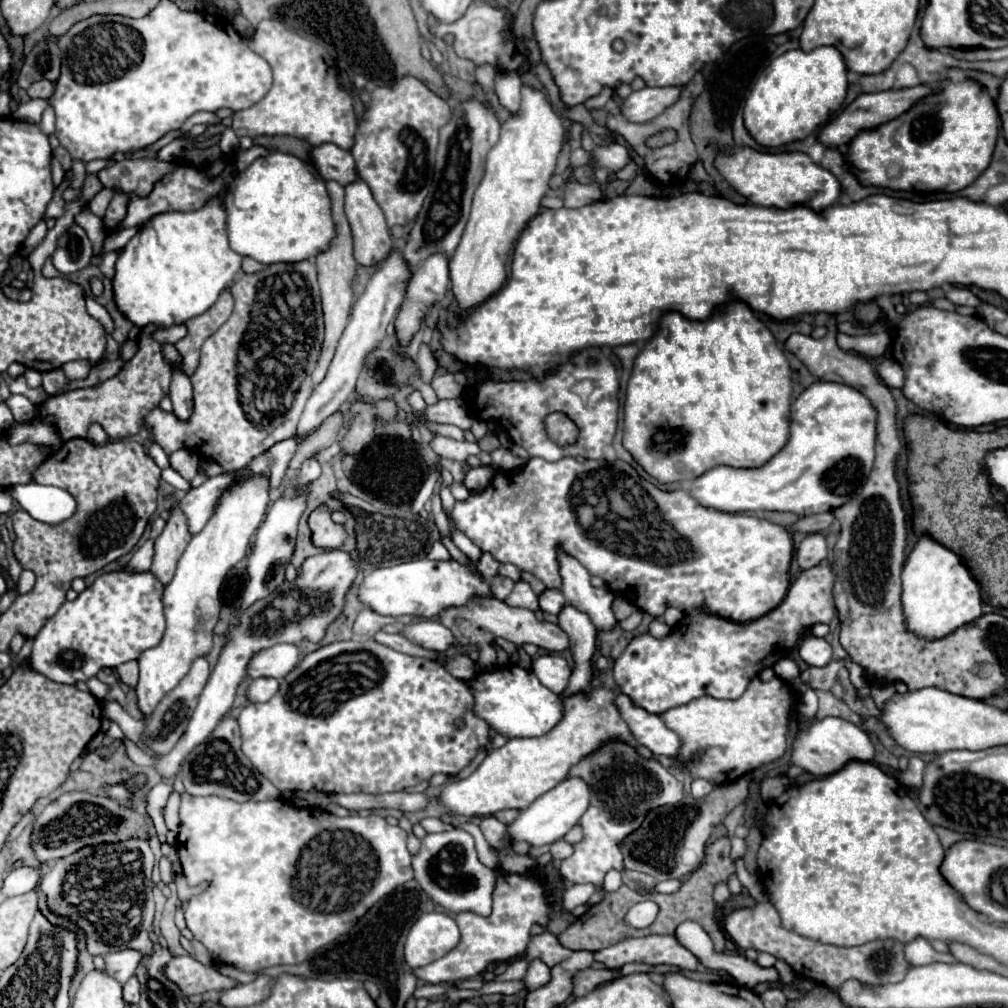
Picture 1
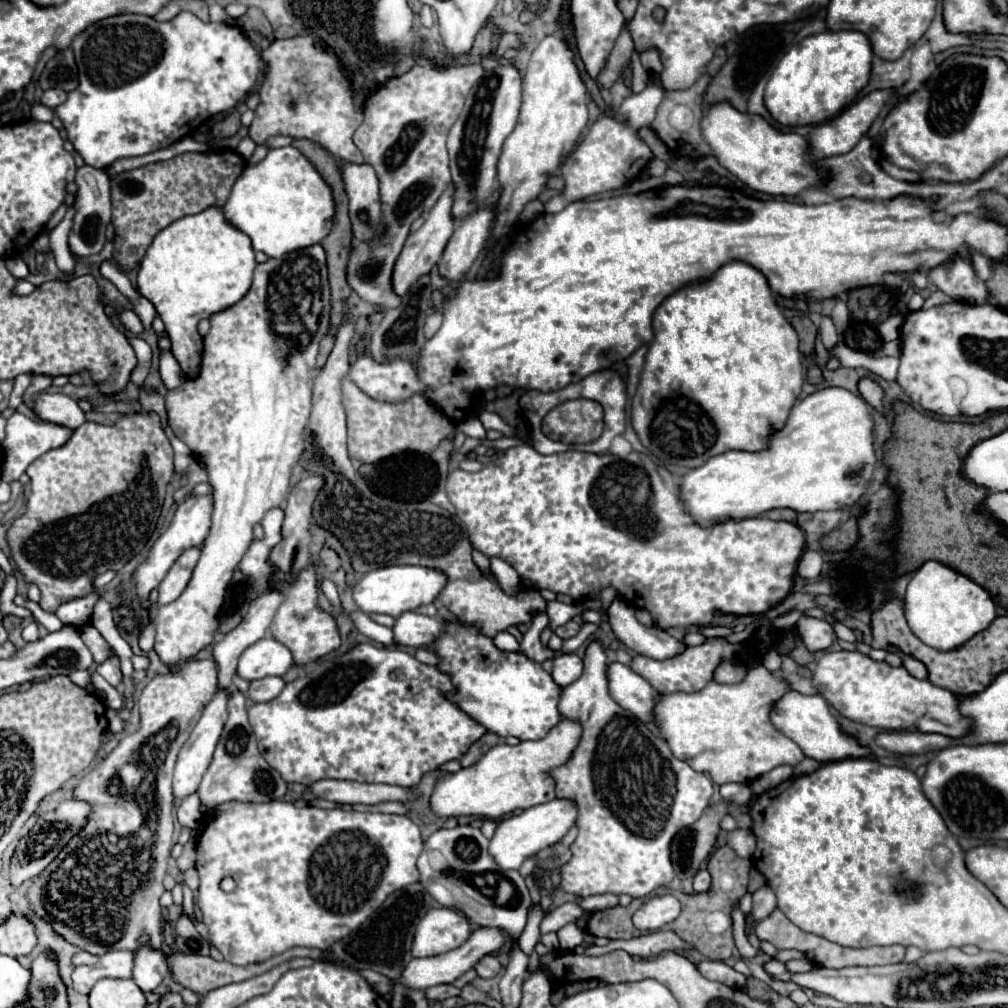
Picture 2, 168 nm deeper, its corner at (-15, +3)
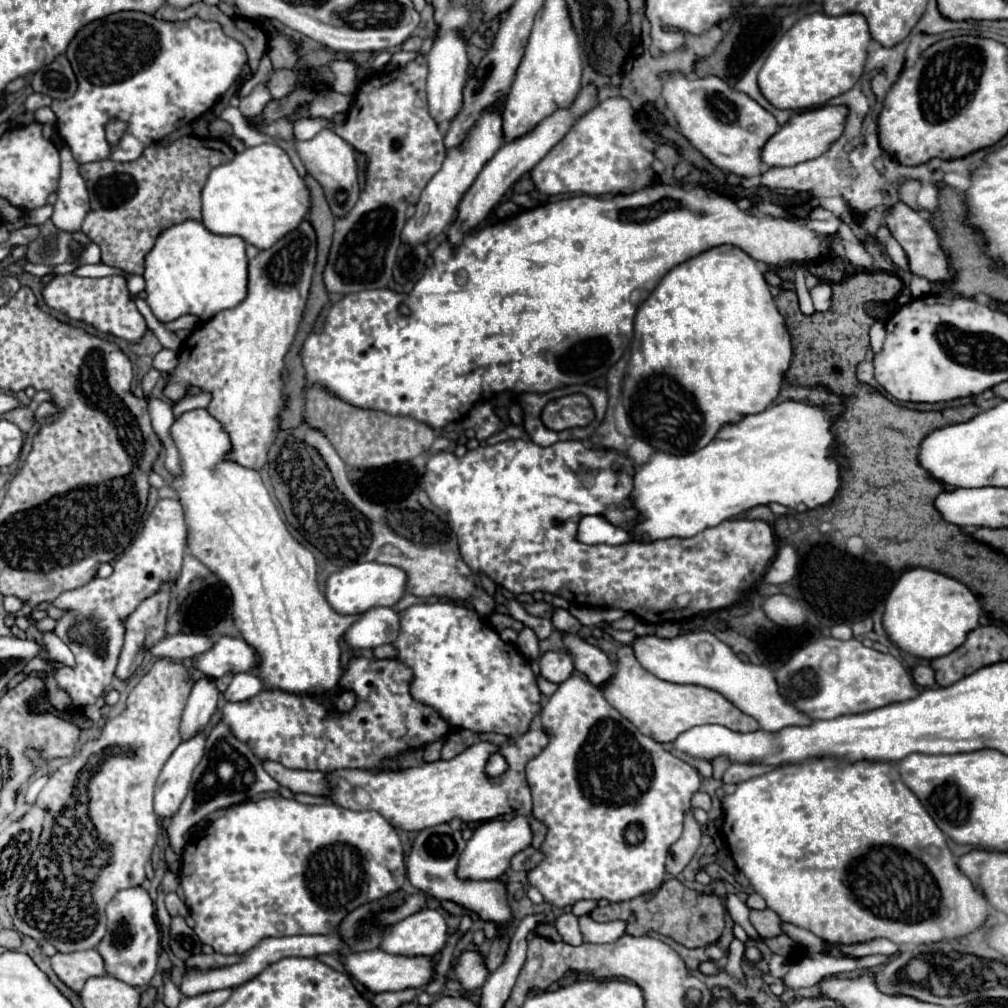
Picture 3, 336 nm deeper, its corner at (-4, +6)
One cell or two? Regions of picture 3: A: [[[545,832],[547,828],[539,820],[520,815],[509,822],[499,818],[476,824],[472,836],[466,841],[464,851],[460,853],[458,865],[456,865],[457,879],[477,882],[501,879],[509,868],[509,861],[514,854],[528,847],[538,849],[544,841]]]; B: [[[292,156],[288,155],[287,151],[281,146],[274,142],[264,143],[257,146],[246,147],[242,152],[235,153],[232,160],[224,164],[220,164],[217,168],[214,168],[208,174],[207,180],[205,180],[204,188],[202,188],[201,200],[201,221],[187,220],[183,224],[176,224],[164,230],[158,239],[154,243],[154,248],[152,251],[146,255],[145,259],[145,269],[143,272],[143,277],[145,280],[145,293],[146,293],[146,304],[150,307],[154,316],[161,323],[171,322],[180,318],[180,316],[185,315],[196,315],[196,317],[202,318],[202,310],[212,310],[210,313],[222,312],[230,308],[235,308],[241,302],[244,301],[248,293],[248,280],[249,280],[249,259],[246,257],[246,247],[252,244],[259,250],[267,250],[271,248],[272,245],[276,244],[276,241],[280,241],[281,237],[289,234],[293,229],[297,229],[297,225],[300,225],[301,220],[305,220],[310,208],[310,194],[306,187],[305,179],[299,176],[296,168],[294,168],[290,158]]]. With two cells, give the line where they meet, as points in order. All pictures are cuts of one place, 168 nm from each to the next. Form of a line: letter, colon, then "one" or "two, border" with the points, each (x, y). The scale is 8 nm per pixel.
A: two, border (528, 817), (527, 821), (532, 835), (531, 846)
B: two, border (201, 221), (209, 231), (220, 235), (238, 235), (247, 244)

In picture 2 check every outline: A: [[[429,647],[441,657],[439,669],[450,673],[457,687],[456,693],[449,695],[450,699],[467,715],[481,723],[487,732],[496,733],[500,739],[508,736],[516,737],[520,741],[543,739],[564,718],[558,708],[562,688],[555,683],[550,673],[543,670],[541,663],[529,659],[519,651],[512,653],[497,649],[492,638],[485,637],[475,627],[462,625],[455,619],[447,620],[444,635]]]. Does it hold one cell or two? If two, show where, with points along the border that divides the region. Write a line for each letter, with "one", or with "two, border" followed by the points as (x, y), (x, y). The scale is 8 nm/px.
A: one

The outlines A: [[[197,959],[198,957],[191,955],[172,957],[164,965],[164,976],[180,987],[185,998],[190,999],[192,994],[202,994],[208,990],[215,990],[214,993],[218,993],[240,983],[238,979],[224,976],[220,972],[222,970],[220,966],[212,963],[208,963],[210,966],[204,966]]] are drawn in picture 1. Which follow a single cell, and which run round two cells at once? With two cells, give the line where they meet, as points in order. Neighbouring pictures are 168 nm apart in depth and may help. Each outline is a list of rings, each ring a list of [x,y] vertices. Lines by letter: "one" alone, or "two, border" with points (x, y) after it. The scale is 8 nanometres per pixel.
A: one

